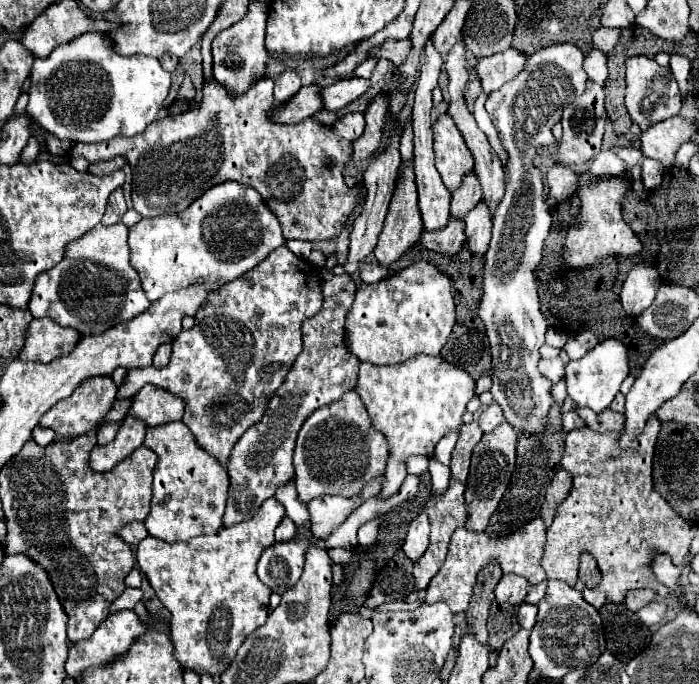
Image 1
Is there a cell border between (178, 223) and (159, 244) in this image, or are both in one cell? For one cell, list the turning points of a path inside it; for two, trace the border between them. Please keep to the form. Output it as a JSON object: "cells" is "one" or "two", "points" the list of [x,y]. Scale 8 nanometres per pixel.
{"cells":"one","points":[[164,231]]}

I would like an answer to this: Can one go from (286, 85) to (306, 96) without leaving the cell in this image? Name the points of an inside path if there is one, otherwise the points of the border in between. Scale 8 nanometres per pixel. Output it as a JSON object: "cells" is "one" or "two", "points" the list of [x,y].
{"cells":"two","points":[[277,105],[288,102],[288,100],[292,99],[297,94],[297,91],[299,91],[299,89],[301,89],[302,87]]}

